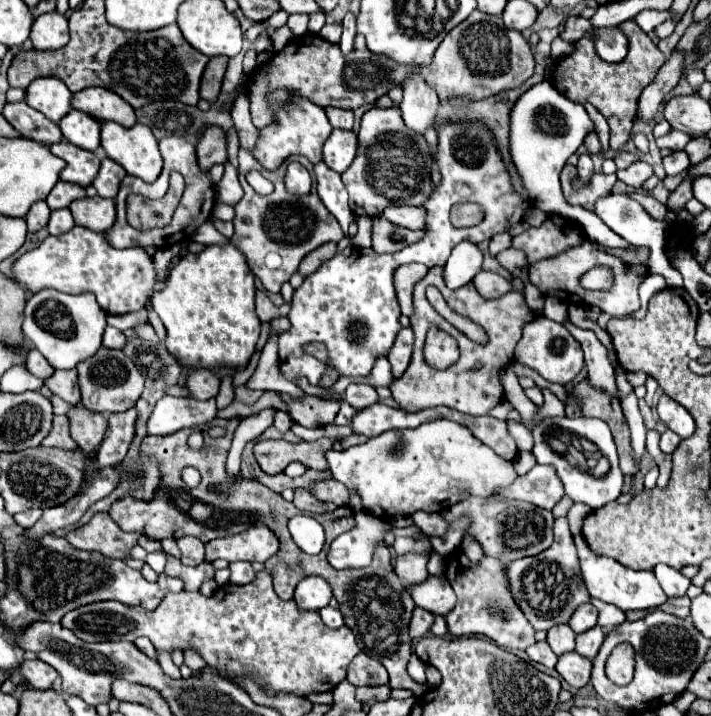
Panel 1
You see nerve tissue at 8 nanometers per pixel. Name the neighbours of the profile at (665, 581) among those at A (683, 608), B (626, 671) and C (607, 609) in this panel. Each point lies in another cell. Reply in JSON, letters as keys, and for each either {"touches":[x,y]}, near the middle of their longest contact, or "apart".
{"A":{"touches":[676,596]},"B":"apart","C":"apart"}

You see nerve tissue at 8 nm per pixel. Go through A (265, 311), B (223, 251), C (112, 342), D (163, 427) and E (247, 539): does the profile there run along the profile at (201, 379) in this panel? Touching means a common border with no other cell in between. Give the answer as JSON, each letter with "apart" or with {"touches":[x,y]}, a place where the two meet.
{"A":"apart","B":{"touches":[208,369]},"C":"apart","D":{"touches":[202,400]},"E":"apart"}

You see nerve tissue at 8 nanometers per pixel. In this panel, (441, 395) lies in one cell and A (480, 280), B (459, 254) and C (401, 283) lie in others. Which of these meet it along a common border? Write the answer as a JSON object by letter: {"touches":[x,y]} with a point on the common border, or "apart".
{"A":{"touches":[486,298]},"B":{"touches":[448,286]},"C":{"touches":[412,291]}}

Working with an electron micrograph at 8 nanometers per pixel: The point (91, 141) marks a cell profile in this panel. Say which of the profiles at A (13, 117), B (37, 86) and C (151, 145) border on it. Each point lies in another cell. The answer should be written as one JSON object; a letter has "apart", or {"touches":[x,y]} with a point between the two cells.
{"A":{"touches":[61,131]},"B":{"touches":[65,115]},"C":{"touches":[99,133]}}

